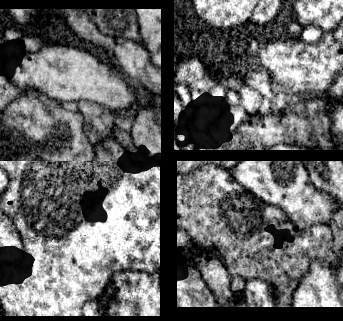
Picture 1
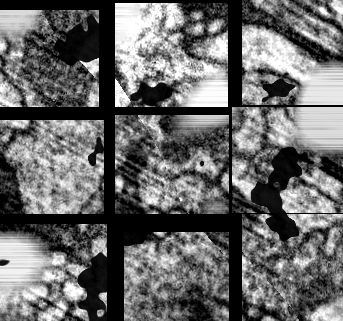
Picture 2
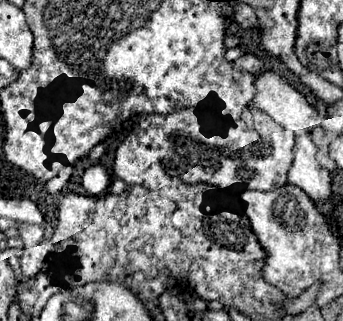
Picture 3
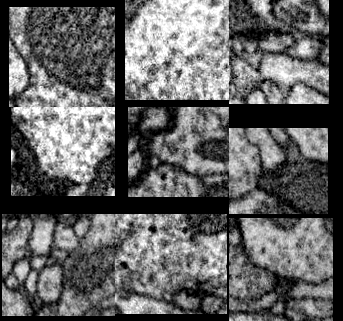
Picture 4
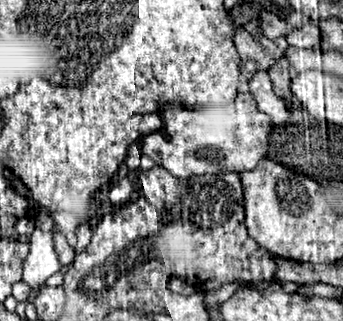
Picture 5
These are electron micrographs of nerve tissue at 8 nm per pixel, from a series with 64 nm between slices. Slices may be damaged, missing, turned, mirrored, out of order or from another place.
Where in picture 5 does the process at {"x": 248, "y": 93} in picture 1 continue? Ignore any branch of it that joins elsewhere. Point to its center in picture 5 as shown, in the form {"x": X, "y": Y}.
{"x": 67, "y": 255}

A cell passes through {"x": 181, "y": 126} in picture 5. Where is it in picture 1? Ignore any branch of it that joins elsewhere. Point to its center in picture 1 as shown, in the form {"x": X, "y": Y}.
{"x": 35, "y": 141}

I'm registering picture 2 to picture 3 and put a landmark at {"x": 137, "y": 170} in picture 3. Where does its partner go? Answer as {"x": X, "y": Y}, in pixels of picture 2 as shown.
{"x": 165, "y": 191}

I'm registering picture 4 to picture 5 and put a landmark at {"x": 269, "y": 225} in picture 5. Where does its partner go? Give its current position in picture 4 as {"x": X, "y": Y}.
{"x": 261, "y": 243}

